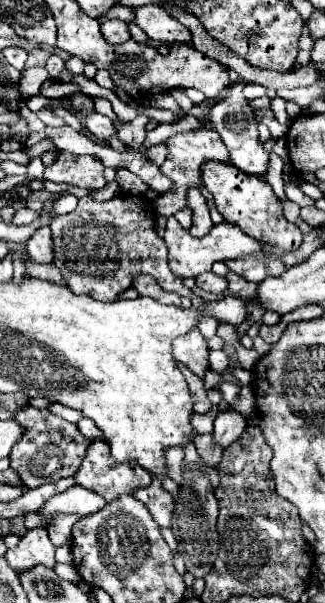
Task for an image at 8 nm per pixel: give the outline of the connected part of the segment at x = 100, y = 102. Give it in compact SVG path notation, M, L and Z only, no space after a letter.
M94 97L94 109L96 109L98 113L104 113L106 117L110 117L112 121L120 121L120 119L114 115L114 111L112 111L112 105L110 105L110 101L108 101L108 99Z

